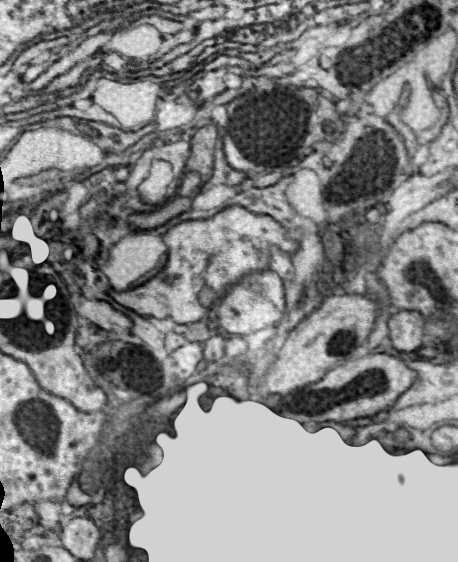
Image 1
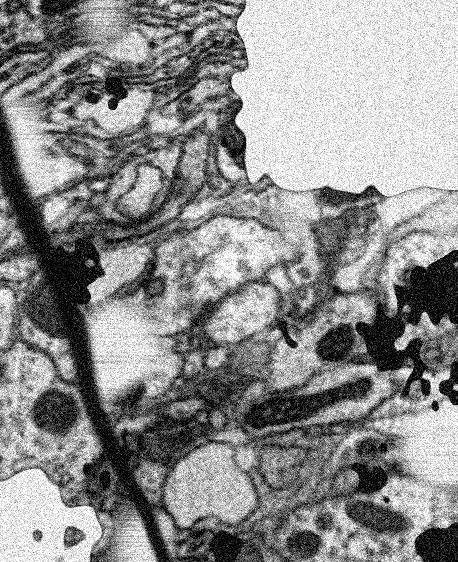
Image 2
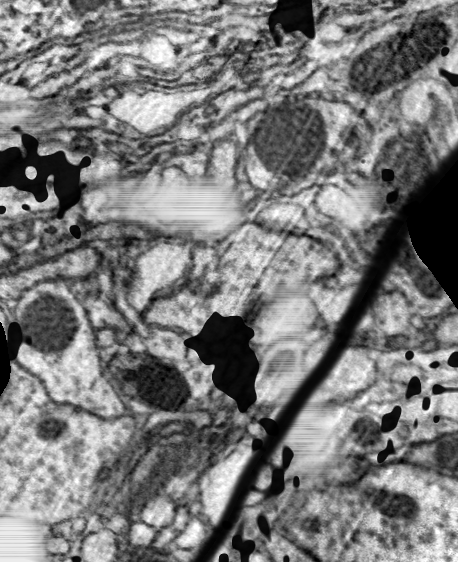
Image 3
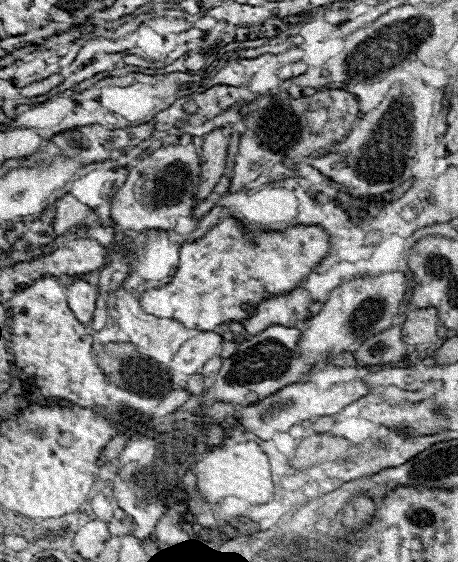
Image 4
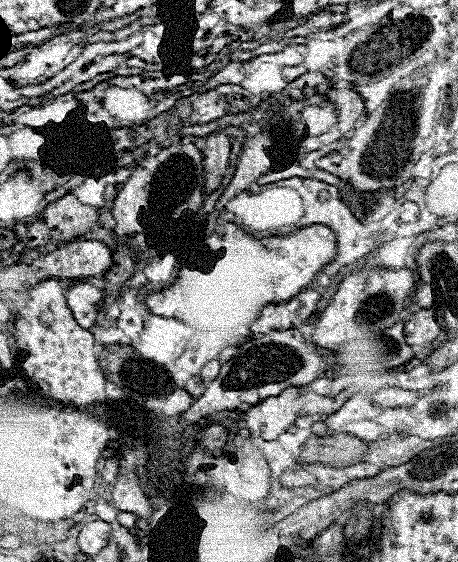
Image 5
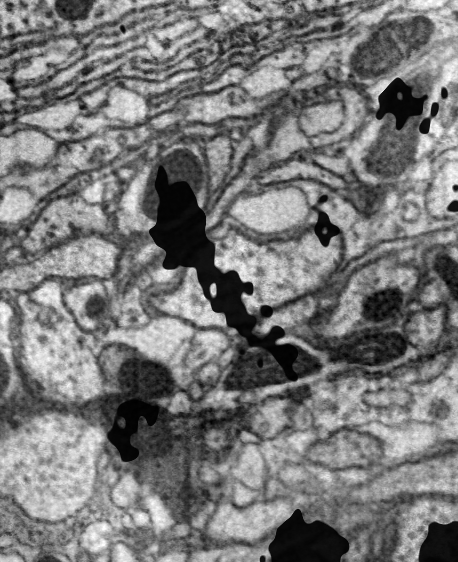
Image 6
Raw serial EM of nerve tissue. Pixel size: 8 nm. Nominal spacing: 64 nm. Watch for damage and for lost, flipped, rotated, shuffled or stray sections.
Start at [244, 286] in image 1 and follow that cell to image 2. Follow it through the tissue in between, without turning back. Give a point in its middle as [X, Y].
[234, 318]

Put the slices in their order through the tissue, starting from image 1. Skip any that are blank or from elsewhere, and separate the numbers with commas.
1, 2, 3, 4, 5, 6

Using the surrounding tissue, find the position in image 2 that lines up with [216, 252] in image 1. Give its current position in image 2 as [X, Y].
[202, 259]

